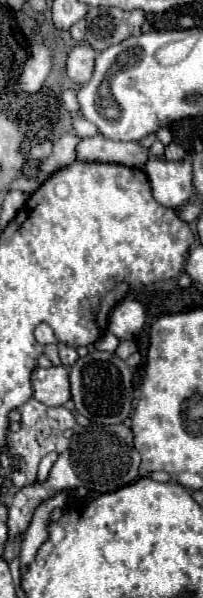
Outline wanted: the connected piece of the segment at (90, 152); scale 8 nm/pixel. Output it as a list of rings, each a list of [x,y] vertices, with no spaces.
[[[101,134],[83,138],[77,146],[77,160],[115,162],[125,166],[143,166],[149,160],[149,148],[139,142],[113,142]]]

